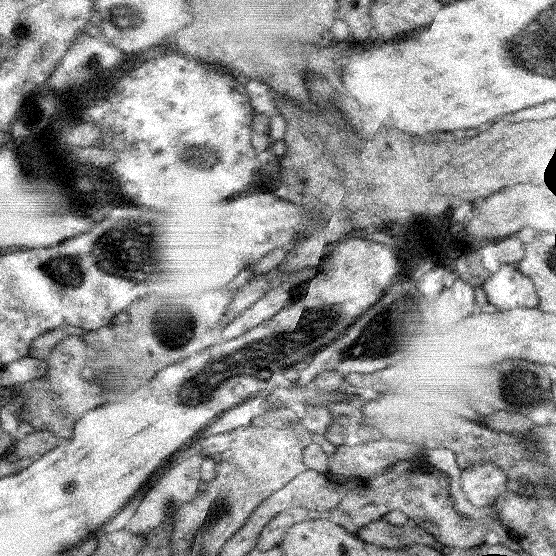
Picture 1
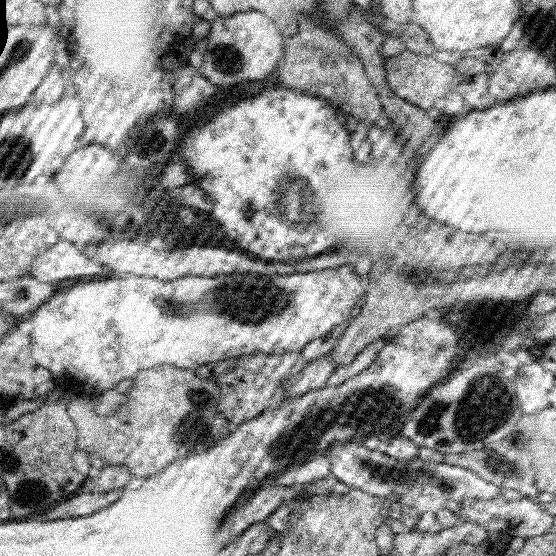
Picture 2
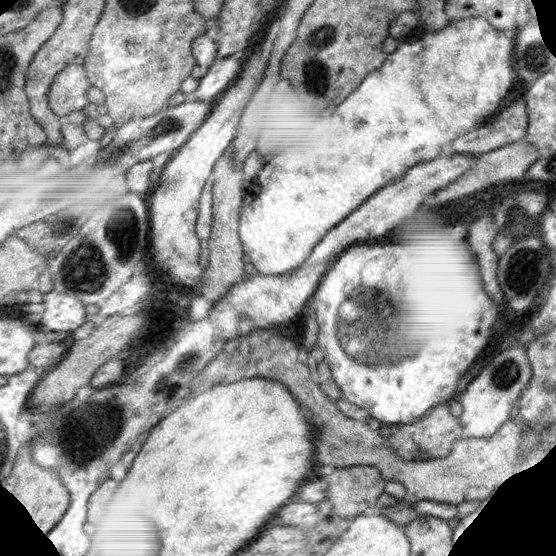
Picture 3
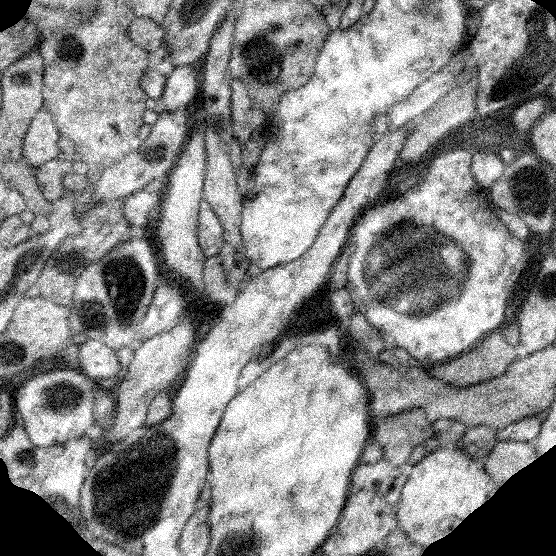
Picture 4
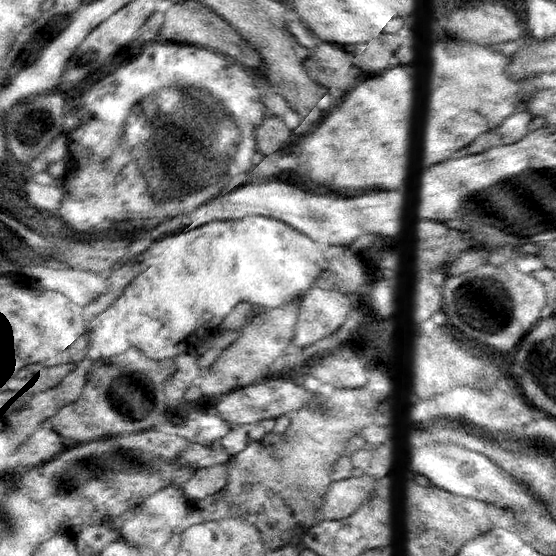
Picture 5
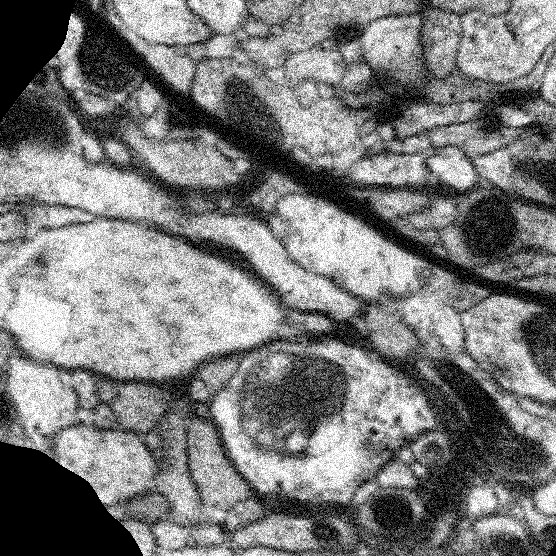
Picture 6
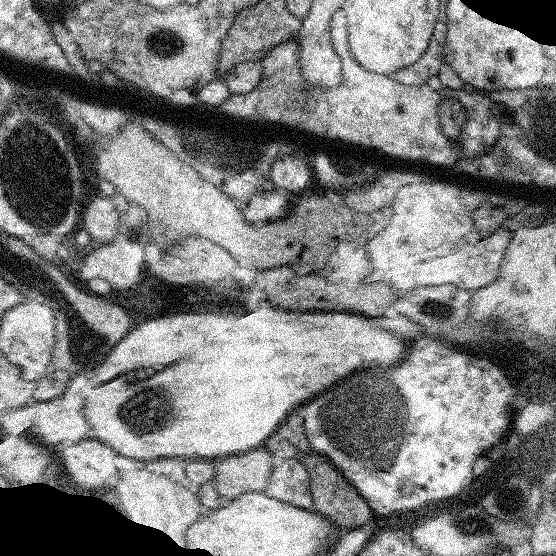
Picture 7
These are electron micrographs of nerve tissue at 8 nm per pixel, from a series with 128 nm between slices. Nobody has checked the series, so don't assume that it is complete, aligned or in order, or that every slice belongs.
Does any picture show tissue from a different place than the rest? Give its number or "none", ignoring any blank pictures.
none

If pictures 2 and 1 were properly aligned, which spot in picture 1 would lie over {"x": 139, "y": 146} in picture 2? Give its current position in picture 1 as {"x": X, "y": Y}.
{"x": 18, "y": 112}

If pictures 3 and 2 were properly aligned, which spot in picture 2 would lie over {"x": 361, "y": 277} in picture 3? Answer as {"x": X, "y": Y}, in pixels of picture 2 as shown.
{"x": 262, "y": 228}

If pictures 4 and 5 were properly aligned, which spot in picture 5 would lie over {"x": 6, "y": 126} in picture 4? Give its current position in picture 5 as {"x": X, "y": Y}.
{"x": 380, "y": 533}

